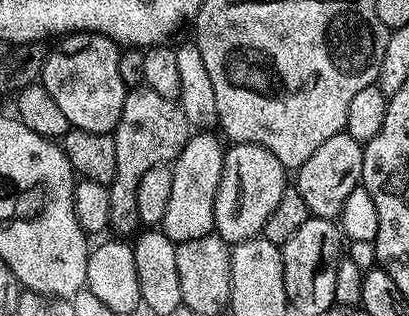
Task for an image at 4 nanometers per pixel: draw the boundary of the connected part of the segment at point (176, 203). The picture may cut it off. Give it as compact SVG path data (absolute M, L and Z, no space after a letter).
M210 131L195 132L188 139L184 151L174 162L172 168L172 195L168 198L168 207L160 226L162 232L169 235L174 242L200 239L211 236L214 228L214 204L216 191L222 178L222 159L224 145L214 138Z

